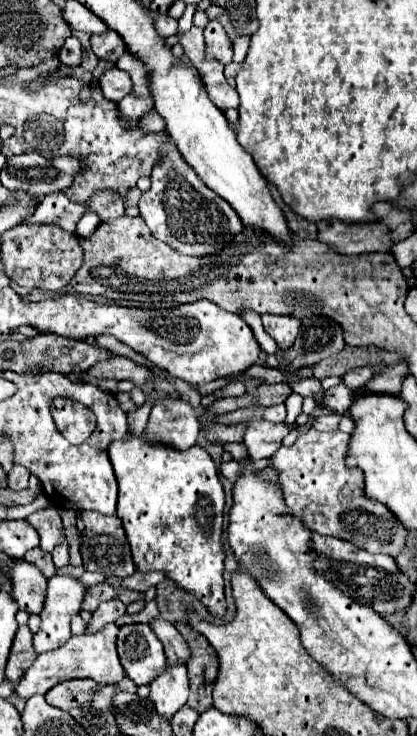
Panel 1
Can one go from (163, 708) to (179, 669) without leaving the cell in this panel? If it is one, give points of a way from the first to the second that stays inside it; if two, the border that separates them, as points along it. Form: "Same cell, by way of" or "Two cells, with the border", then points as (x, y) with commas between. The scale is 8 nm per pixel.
Same cell, by way of (164, 708), (175, 692)

